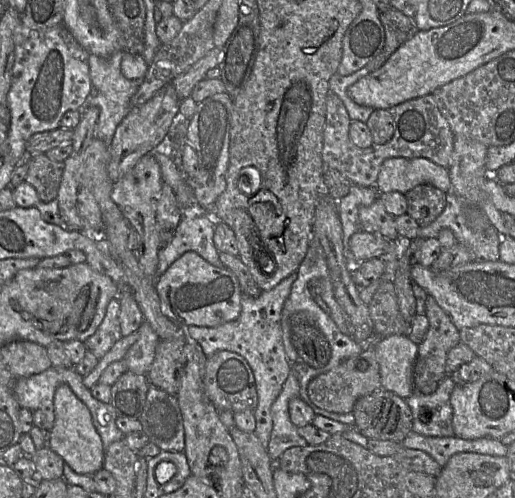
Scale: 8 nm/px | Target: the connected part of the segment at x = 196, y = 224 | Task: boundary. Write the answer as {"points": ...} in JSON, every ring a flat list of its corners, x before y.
{"points":[[207,216,184,217,173,238,158,254,159,261,156,276,163,274,174,261,189,251,196,252,215,267,226,268,219,259,219,252,213,240,218,222,220,221]]}

